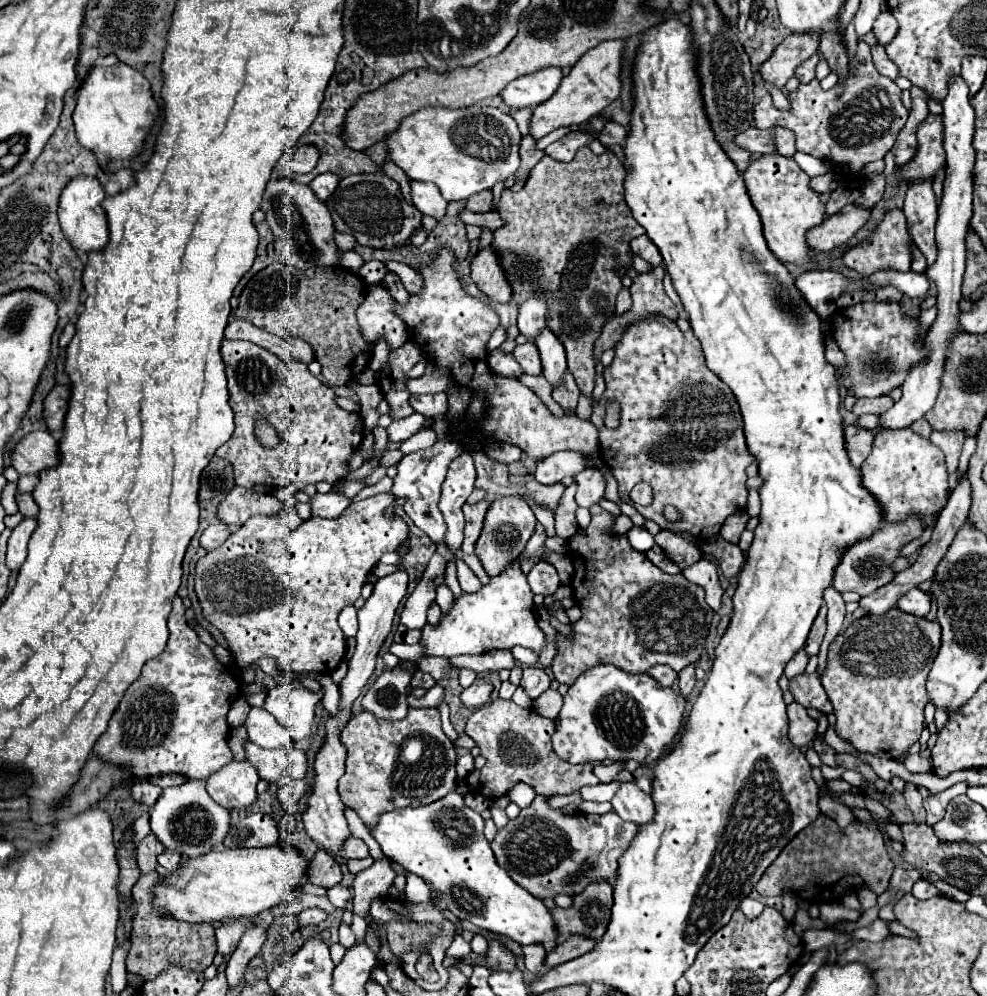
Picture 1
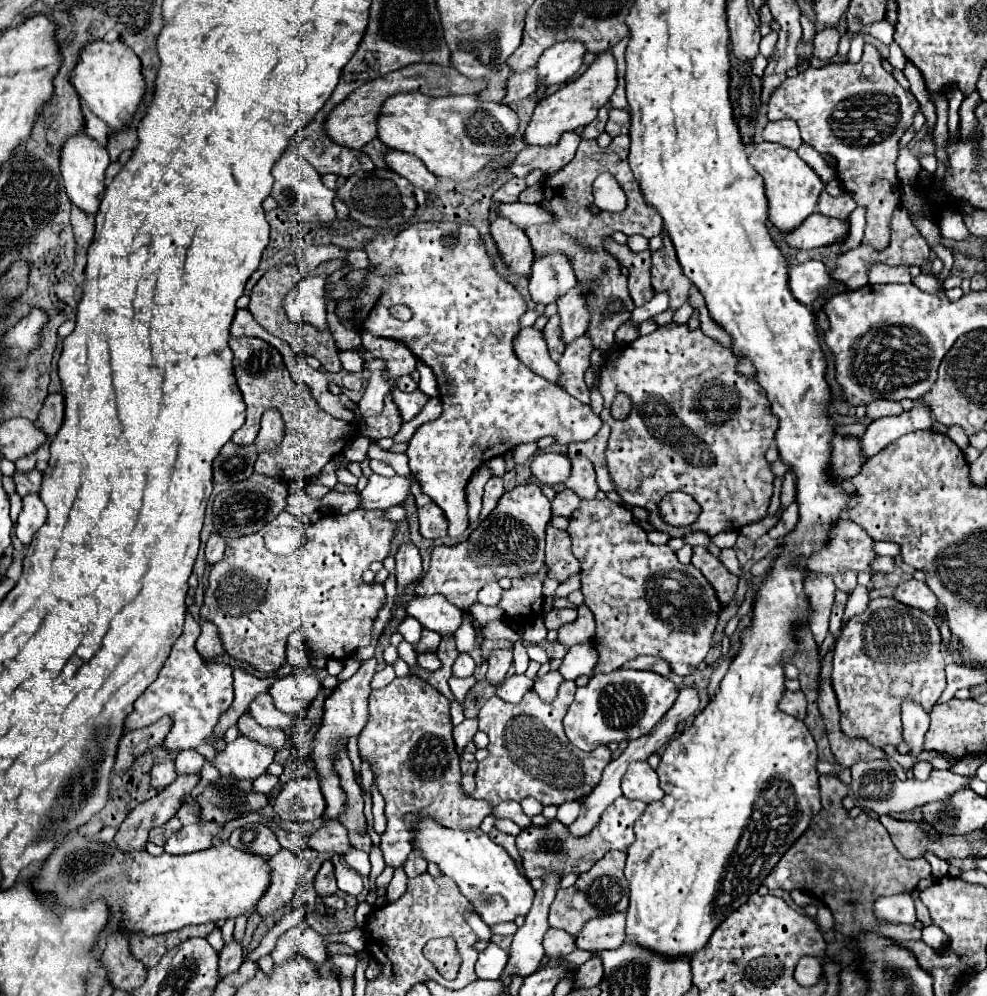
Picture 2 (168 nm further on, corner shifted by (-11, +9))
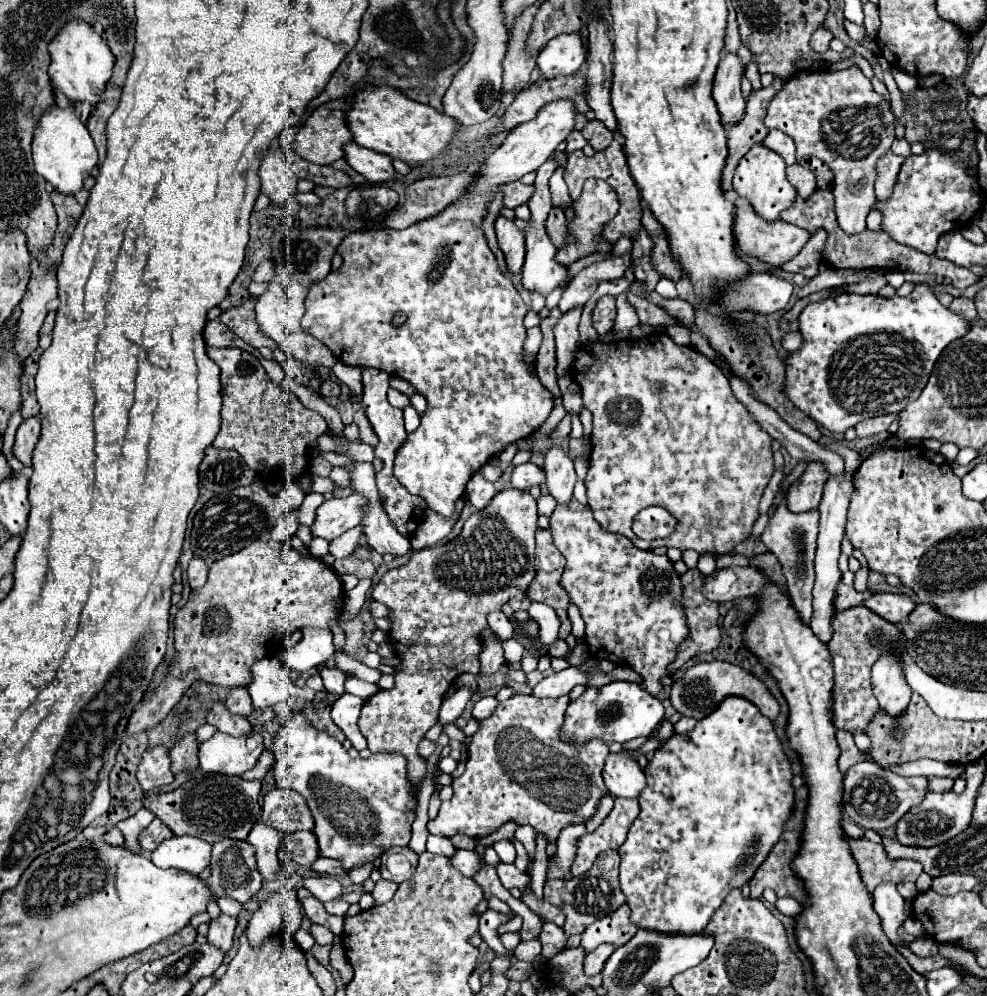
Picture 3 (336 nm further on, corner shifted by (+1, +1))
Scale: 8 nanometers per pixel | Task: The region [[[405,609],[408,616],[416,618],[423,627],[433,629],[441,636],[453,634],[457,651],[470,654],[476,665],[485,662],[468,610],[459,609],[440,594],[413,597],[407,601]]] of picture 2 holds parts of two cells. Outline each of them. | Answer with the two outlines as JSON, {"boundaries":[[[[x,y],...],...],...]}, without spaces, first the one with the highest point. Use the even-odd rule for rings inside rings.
{"boundaries":[[[[444,595],[416,596],[407,601],[408,616],[416,618],[423,627],[450,636],[461,624],[459,607],[450,603]]],[[[459,609],[461,614],[461,624],[455,630],[453,636],[455,638],[455,645],[457,651],[460,653],[468,653],[474,659],[476,665],[482,665],[485,662],[483,655],[481,655],[481,645],[476,642],[476,628],[472,624],[472,616],[468,610]]]]}

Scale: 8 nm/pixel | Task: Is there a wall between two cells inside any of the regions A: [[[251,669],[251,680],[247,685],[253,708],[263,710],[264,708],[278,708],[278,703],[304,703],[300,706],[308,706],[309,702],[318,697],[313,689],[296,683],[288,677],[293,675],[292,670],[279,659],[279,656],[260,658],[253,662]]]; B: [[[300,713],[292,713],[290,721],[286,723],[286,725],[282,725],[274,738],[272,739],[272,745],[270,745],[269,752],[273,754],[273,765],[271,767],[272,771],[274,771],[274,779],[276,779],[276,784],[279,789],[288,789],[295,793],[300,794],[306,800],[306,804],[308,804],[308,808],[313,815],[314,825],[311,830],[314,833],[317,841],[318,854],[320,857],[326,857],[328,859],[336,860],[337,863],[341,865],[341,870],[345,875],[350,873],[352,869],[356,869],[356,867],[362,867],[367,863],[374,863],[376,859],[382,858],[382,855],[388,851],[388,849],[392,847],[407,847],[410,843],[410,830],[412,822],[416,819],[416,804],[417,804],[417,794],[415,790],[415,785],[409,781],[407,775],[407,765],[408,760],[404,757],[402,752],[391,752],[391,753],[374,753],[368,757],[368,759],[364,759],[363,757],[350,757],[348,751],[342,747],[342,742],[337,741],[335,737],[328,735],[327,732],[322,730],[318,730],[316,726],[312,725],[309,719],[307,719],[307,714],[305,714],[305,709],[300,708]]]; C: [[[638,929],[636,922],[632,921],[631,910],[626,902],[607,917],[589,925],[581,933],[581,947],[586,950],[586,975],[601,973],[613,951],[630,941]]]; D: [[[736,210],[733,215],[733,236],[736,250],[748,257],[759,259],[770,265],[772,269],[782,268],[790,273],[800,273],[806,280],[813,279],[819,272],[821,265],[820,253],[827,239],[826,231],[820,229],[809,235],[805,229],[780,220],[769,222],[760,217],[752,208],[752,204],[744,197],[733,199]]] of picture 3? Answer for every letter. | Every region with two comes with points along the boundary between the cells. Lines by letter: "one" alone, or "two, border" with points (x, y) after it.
A: one
B: one
C: two, border (616, 948), (609, 942), (601, 942), (586, 954)
D: two, border (811, 235), (795, 256), (790, 258), (781, 267)

